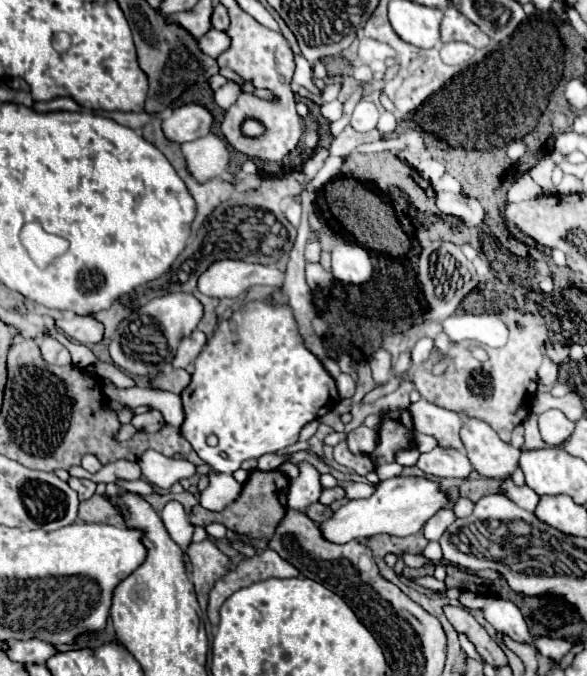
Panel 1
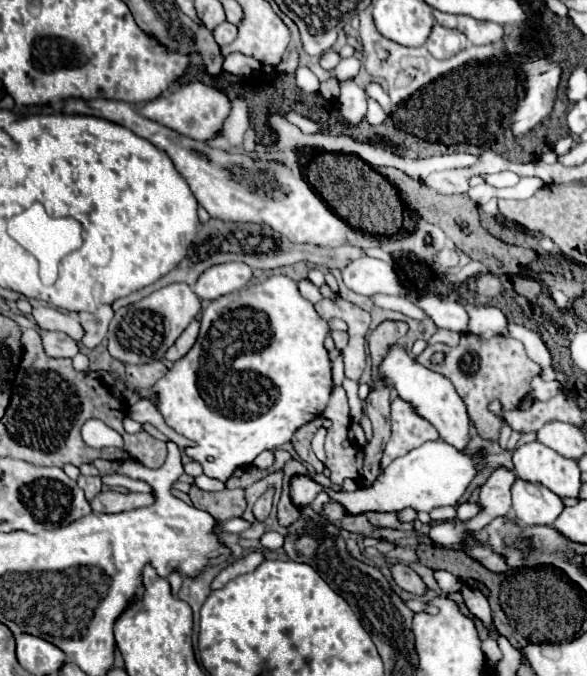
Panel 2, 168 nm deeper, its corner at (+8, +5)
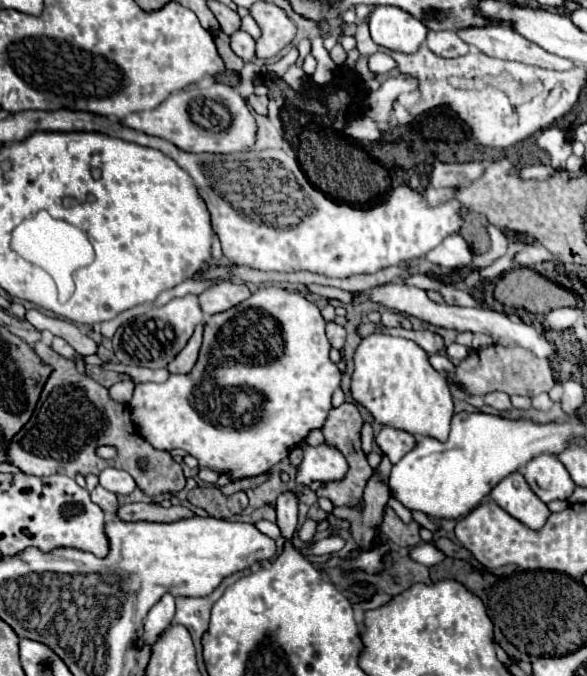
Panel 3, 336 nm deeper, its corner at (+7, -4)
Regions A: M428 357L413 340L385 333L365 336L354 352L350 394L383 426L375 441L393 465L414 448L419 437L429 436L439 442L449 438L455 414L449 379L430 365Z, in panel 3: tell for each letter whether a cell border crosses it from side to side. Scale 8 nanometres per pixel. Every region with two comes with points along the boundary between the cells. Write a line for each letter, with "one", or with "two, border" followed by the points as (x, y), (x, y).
A: two, border (383, 426), (389, 425), (402, 429), (416, 439)

